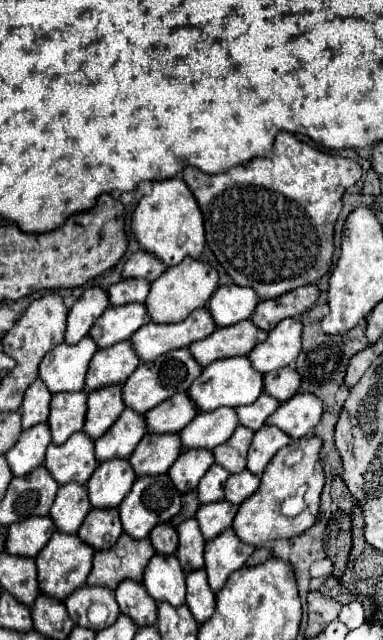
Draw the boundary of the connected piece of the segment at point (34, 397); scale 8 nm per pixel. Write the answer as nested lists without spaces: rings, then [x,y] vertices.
[[[36,379],[24,395],[22,401],[22,429],[30,429],[38,423],[46,423],[48,419],[48,405],[50,405],[50,393],[48,389],[42,385],[40,379]]]

